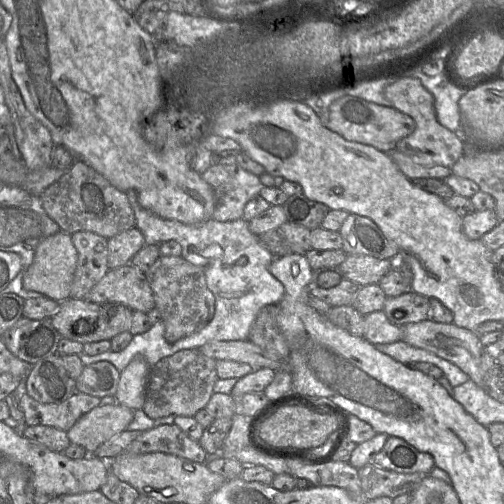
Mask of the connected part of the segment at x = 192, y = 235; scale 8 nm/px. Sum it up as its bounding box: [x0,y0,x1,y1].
[78,189,285,372]

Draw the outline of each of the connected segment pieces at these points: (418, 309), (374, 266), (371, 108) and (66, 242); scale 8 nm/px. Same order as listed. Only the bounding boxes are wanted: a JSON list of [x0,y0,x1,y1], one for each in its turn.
[[383,291,430,326],[339,255,395,286],[318,96,416,153],[24,231,78,303]]

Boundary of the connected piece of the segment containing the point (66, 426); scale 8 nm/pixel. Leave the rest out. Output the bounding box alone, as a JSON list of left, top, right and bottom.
[20,392,101,432]

